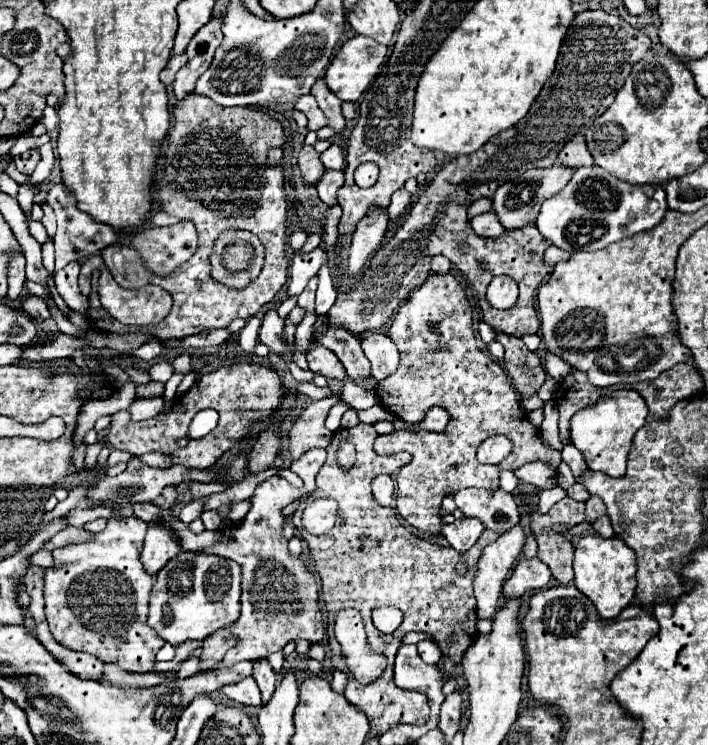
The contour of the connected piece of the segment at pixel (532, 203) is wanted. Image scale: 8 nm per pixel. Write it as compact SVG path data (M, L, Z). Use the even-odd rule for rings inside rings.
M563 164L527 170L519 182L507 182L507 184L497 188L497 192L493 196L493 210L507 230L521 228L521 226L525 226L525 222L533 222L537 218L541 204L547 198L551 198L553 194L557 194L557 190L561 190L571 180L571 176L573 176L573 170L569 166L563 166Z

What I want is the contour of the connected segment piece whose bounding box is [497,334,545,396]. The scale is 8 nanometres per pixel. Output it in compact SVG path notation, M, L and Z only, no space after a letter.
M497 334L497 340L505 346L505 368L513 380L513 386L521 396L533 396L545 382L545 370L537 354L529 352L521 338Z

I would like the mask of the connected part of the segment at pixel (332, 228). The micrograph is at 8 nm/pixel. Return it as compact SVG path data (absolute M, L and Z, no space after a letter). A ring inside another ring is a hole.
M335 204L335 206L329 206L327 212L325 212L325 236L323 236L323 242L321 242L321 248L325 252L329 252L329 248L337 242L337 224L339 224L339 218L341 218L341 206Z

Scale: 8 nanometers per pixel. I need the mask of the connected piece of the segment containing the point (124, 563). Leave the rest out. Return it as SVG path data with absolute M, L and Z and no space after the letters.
M135 516L131 518L109 518L107 528L95 534L91 540L81 544L71 544L65 548L53 550L55 566L45 570L45 616L53 638L69 648L81 650L97 656L101 662L113 662L125 672L151 672L155 664L155 656L165 640L147 626L149 612L149 594L153 588L153 578L141 570L141 546L145 540L147 524Z

